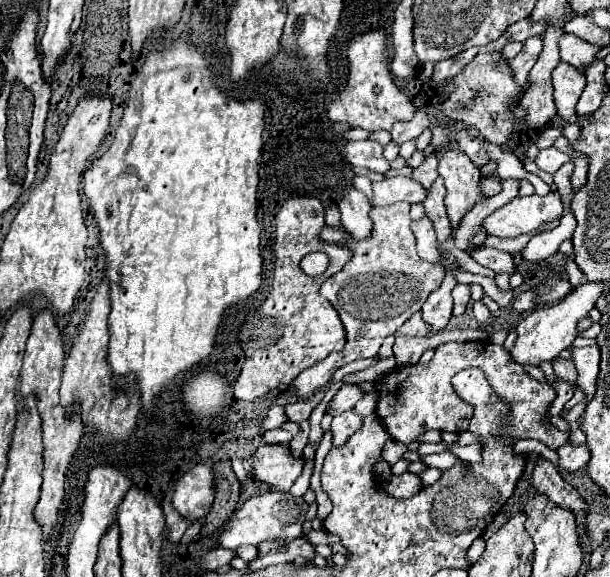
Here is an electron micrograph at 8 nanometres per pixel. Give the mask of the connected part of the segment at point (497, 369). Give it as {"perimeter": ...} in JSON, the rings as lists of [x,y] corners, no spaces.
{"perimeter":[[[475,341],[475,343],[445,343],[435,349],[433,359],[427,365],[409,365],[393,369],[385,379],[379,381],[379,401],[377,401],[377,415],[383,419],[389,435],[409,445],[411,441],[419,439],[429,429],[437,431],[451,431],[463,433],[469,429],[469,419],[473,417],[473,405],[459,399],[459,395],[451,387],[451,377],[461,369],[477,367],[485,373],[493,393],[509,407],[507,415],[501,419],[501,431],[511,435],[513,439],[537,439],[551,449],[559,449],[561,445],[569,443],[569,435],[559,431],[553,425],[543,425],[541,417],[545,415],[549,403],[557,397],[553,387],[547,383],[539,383],[529,377],[521,365],[509,359],[509,351],[501,345],[491,341]]]}

